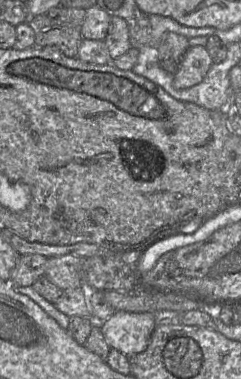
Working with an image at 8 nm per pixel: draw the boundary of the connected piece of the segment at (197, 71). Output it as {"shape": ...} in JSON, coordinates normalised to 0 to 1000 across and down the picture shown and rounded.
{"shape":[[[846,121],[784,124],[734,190],[718,198],[722,232],[759,237],[826,222],[880,169],[876,150]]]}

